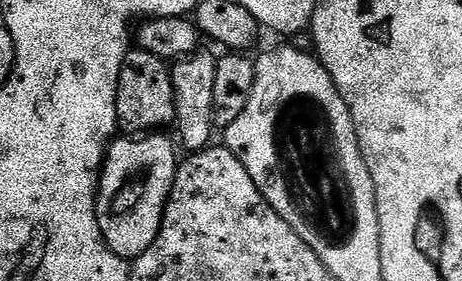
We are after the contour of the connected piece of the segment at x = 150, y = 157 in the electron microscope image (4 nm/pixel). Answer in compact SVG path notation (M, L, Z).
M164 132L117 137L108 147L98 175L96 215L106 244L118 257L135 260L154 244L162 228L164 209L174 184L177 147Z

